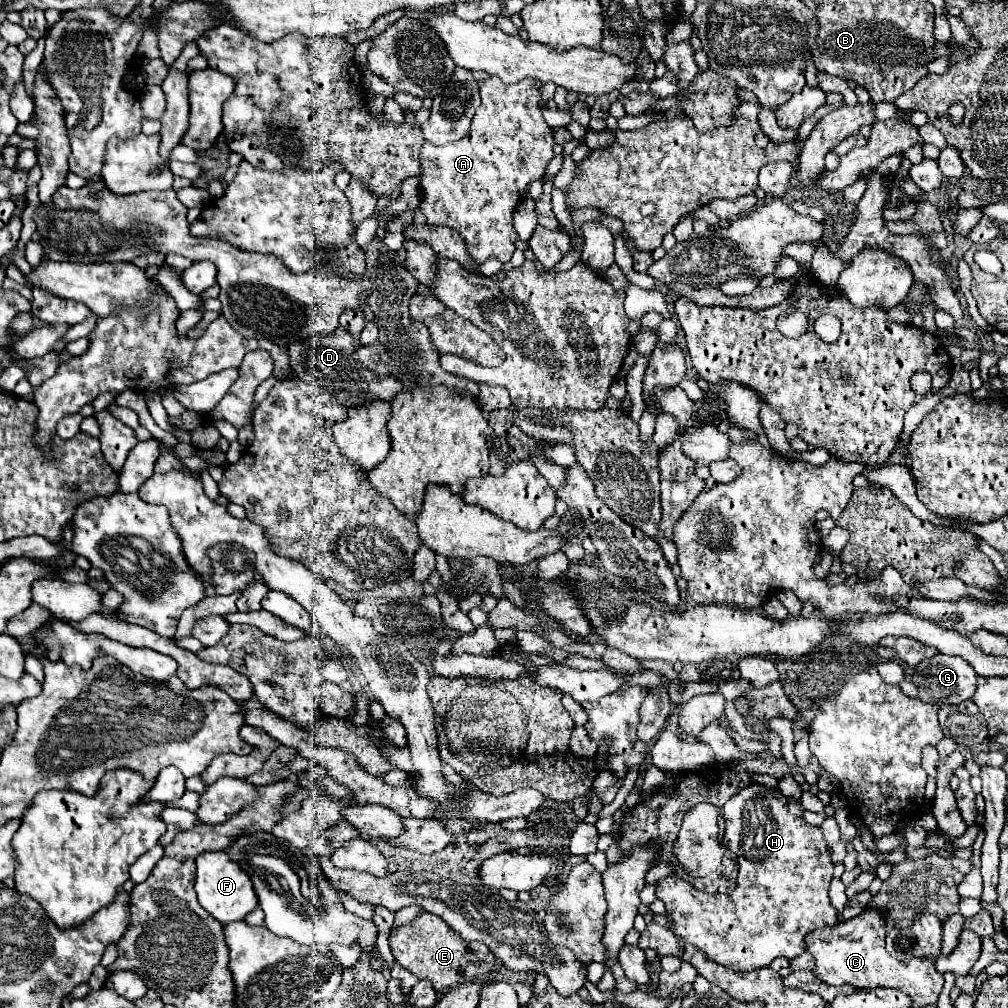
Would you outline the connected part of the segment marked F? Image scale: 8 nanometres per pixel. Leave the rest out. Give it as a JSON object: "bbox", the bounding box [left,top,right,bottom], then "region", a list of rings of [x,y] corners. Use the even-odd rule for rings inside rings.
{"bbox":[195,851,257,925],"region":[[[223,851],[203,853],[203,855],[197,857],[195,893],[199,897],[201,907],[207,909],[209,913],[213,913],[213,917],[219,919],[223,925],[229,925],[229,923],[235,923],[235,921],[243,921],[257,907],[257,895],[253,891],[251,879]]]}

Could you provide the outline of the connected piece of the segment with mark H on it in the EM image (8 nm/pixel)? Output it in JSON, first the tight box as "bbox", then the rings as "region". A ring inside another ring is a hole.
{"bbox":[655,783,837,971],"region":[[[759,783],[741,789],[737,795],[733,795],[725,803],[725,847],[737,855],[737,863],[739,863],[739,887],[735,887],[731,893],[711,895],[711,893],[695,889],[689,881],[681,879],[681,877],[665,877],[665,879],[657,881],[657,897],[665,903],[667,913],[665,915],[655,915],[655,921],[659,925],[671,929],[675,933],[675,937],[681,937],[683,941],[699,947],[709,959],[717,961],[719,965],[723,965],[727,969],[733,969],[733,971],[755,971],[755,969],[761,969],[761,967],[769,967],[771,961],[777,959],[777,957],[789,957],[789,959],[799,957],[805,951],[805,937],[807,937],[807,933],[811,933],[815,929],[825,929],[825,927],[837,925],[837,911],[835,911],[835,907],[829,901],[829,885],[831,885],[831,879],[833,879],[833,861],[831,861],[831,855],[829,855],[829,847],[827,847],[825,839],[823,839],[821,829],[809,825],[803,819],[803,811],[801,811],[801,807],[793,799],[785,797],[781,791],[771,791],[771,789],[767,789],[767,787],[759,785]]]}

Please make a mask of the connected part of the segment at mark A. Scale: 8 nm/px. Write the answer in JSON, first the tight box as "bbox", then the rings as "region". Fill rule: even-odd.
{"bbox":[421,77,555,263],"region":[[[489,77],[479,83],[481,105],[473,117],[471,133],[451,145],[421,147],[421,211],[427,217],[427,225],[447,225],[461,233],[467,243],[467,251],[475,261],[483,263],[489,257],[497,257],[503,263],[511,261],[515,251],[517,233],[513,229],[513,211],[524,196],[531,181],[543,179],[549,161],[555,157],[555,137],[551,127],[543,119],[541,109],[541,81],[523,79],[513,85],[505,85],[499,77]]]}

